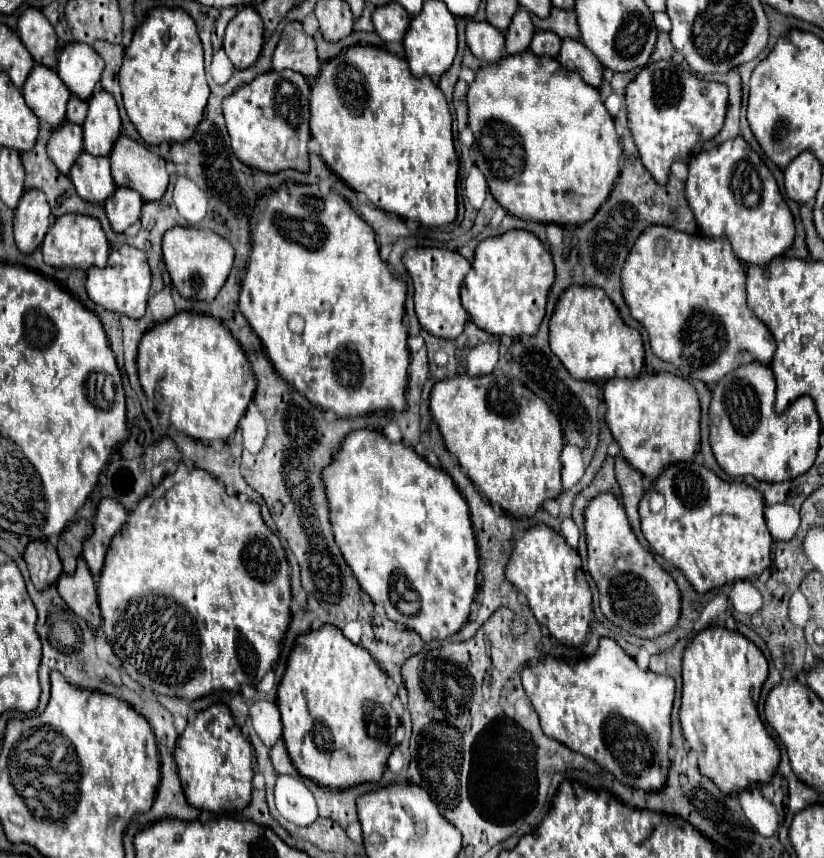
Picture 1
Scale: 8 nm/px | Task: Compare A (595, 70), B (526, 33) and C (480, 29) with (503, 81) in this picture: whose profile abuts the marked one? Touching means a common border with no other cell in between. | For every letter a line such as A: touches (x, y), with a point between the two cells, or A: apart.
A: touches (575, 74)
B: touches (517, 53)
C: touches (496, 62)

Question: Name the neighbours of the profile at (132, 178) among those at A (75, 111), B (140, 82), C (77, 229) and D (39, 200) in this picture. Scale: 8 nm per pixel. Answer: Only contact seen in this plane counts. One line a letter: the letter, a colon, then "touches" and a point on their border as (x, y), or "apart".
A: apart
B: touches (147, 145)
C: apart
D: apart

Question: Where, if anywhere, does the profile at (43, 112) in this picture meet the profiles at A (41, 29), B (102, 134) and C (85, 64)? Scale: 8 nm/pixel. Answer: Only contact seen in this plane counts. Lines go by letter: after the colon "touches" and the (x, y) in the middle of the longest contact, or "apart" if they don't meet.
A: touches (45, 65)
B: apart
C: touches (62, 81)

